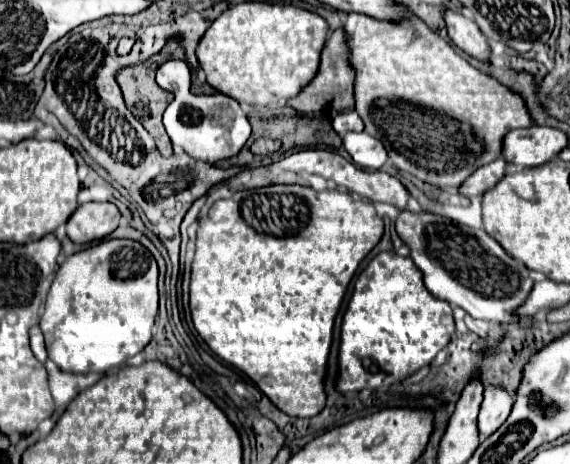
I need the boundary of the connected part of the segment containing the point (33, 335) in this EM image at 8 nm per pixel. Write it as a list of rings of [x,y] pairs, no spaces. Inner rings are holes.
[[[38,325],[31,328],[30,332],[30,347],[34,356],[42,363],[48,359],[47,349],[45,346],[44,336]]]

